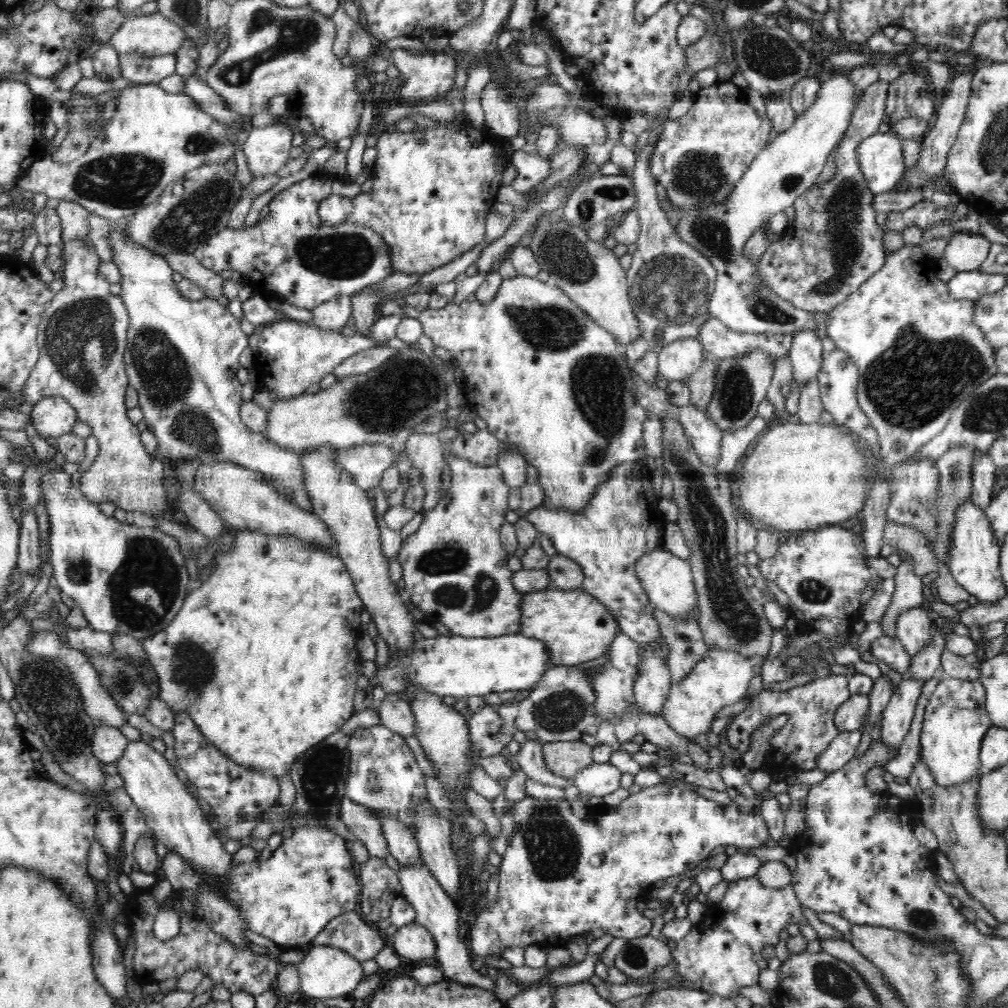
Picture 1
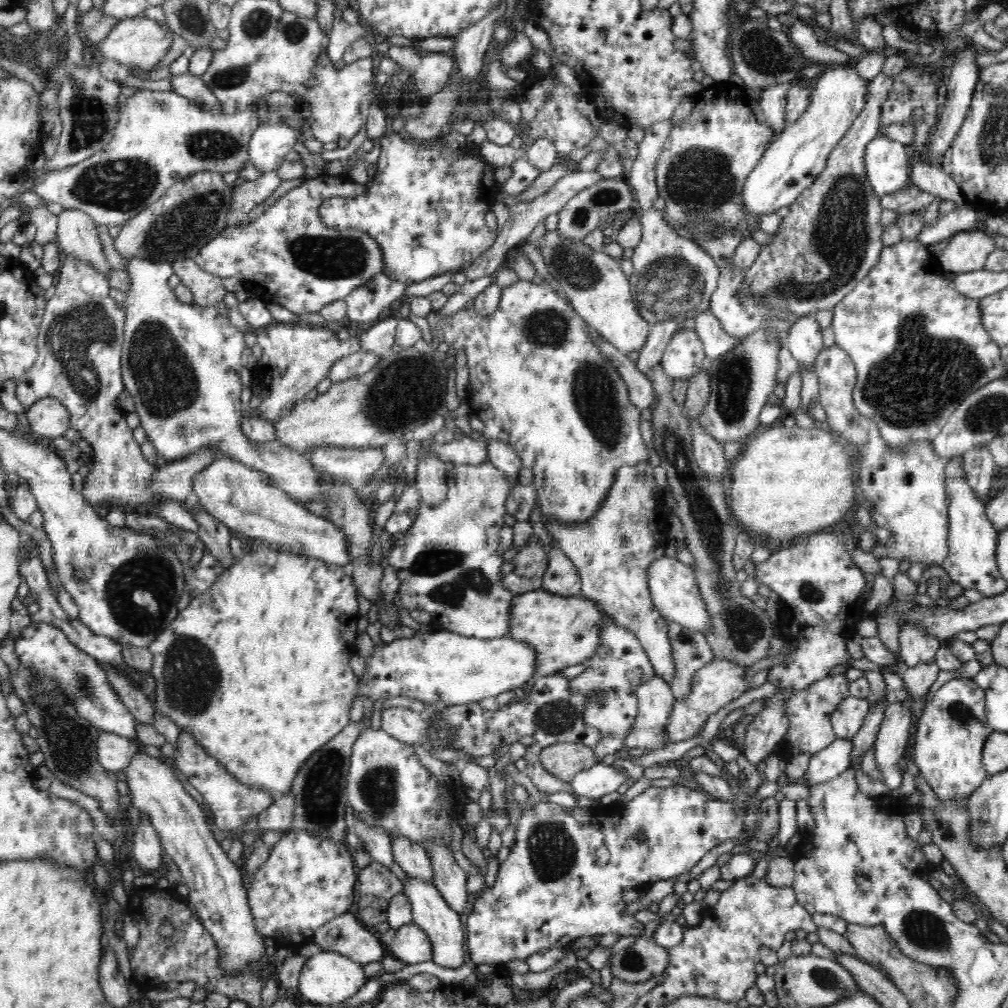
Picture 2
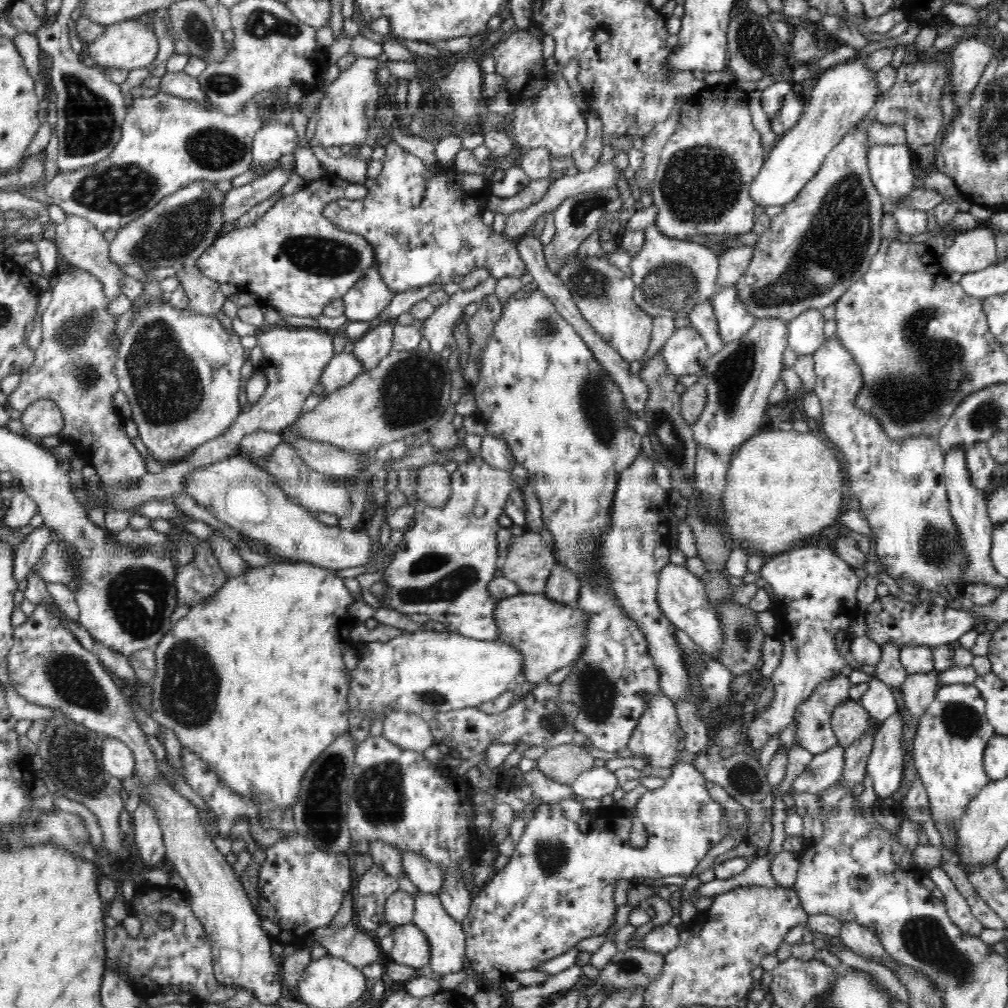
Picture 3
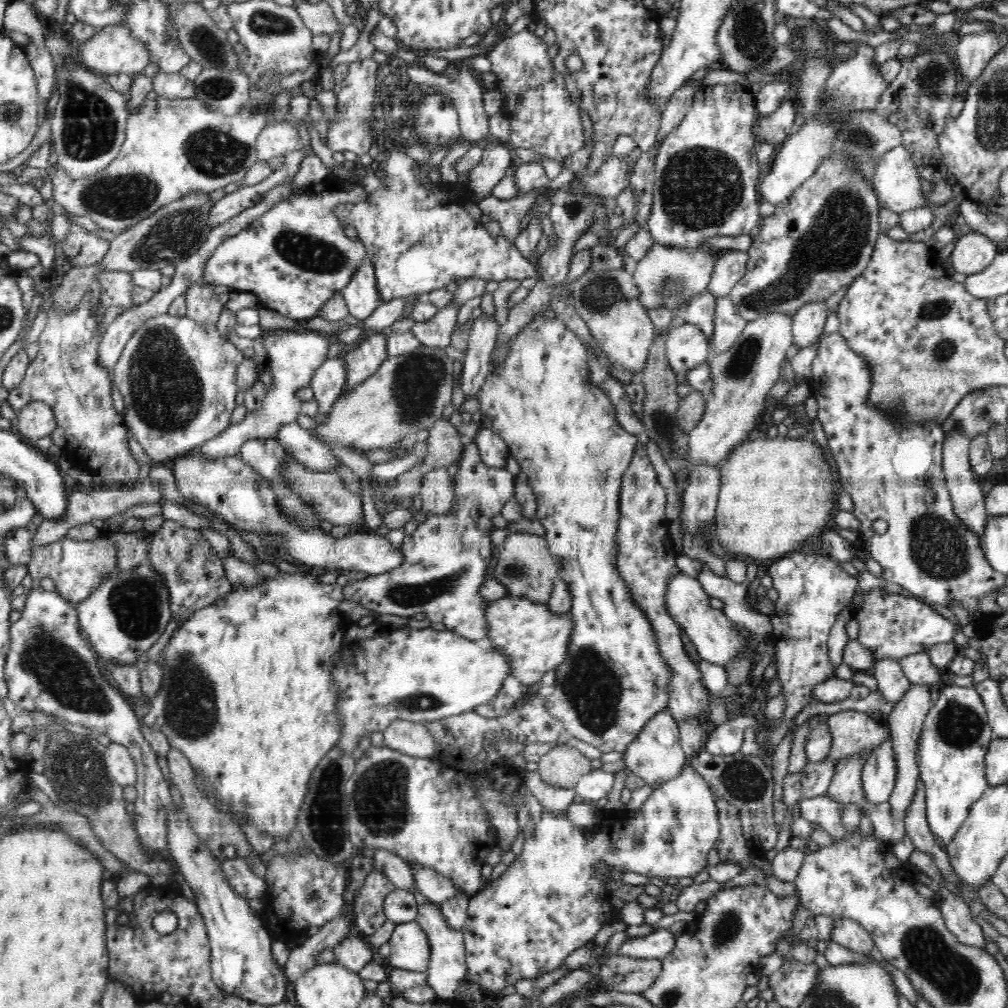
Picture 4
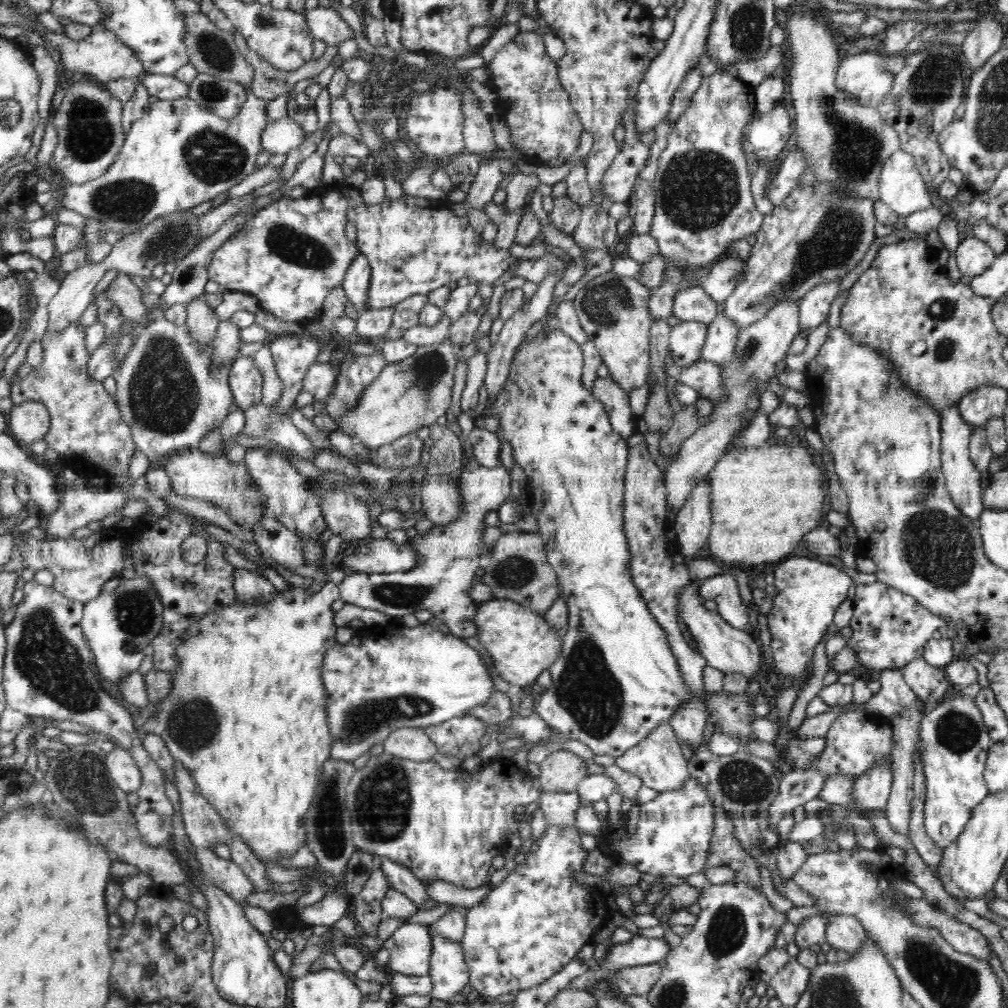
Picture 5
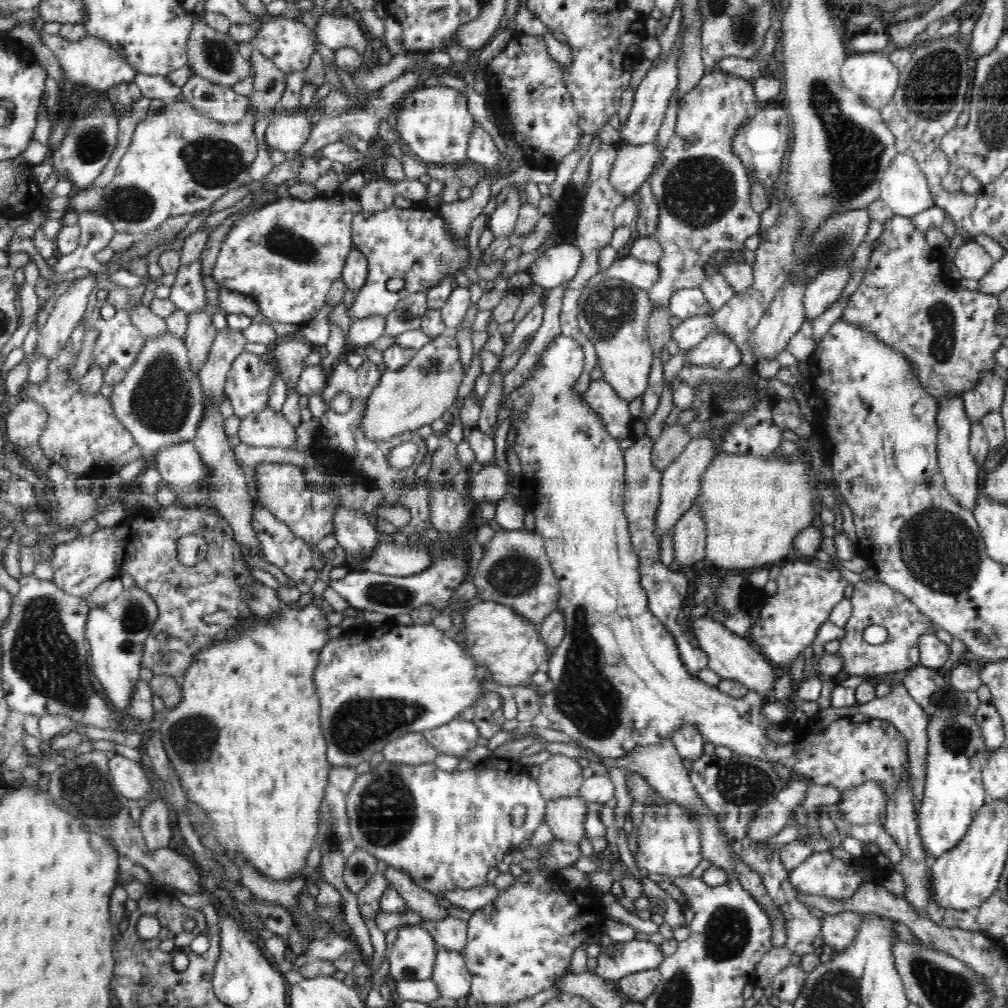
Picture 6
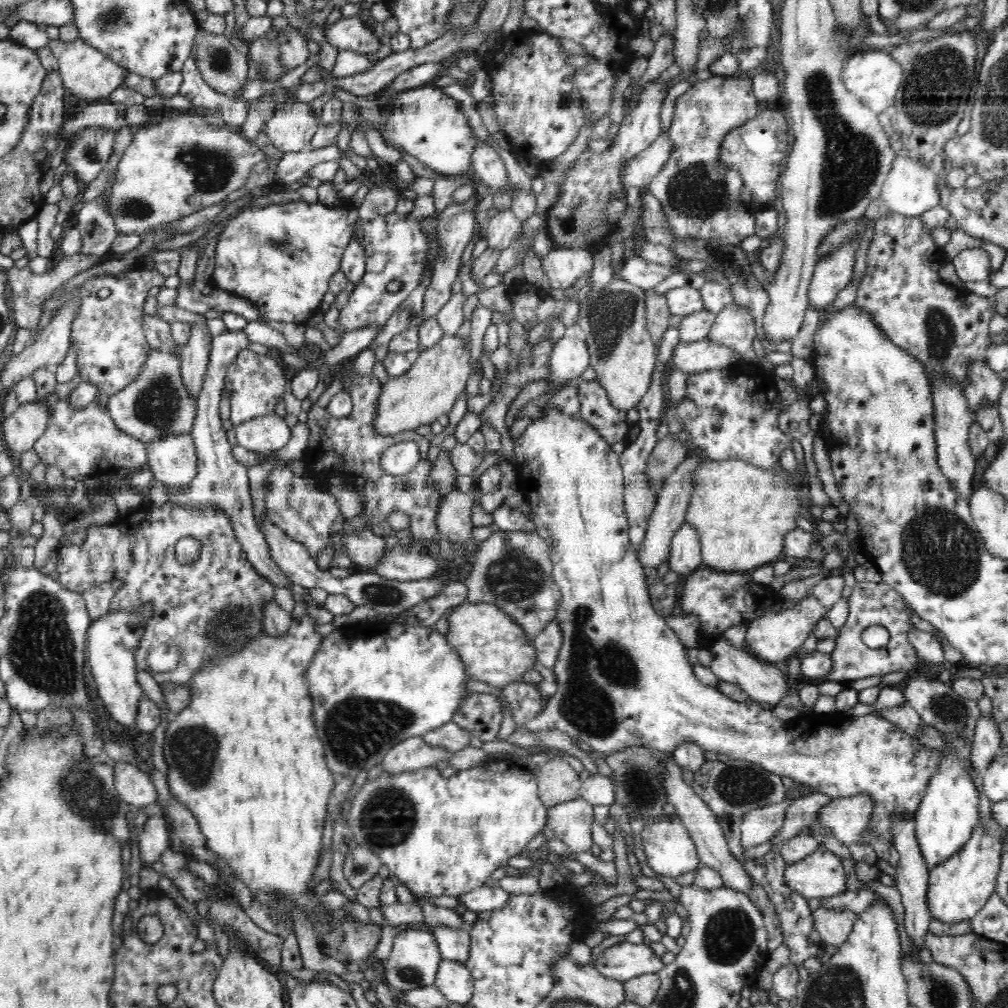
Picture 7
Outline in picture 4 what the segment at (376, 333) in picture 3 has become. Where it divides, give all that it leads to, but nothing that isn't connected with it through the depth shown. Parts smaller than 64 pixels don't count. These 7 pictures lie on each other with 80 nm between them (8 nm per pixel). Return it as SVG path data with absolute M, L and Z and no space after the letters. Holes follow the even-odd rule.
M388 331L374 334L346 354L348 372L346 372L346 384L342 388L342 394L355 390L355 387L376 373L387 360L387 333Z

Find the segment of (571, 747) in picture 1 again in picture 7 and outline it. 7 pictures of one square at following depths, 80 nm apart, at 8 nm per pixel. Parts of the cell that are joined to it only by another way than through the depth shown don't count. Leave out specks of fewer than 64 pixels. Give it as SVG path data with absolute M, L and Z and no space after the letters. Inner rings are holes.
M550 758L536 774L538 795L546 809L580 797L578 773L563 758Z

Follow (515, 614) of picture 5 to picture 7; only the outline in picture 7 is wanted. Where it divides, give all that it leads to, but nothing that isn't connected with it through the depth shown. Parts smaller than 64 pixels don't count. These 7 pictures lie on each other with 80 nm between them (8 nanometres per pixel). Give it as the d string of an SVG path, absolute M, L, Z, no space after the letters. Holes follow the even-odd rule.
M464 603L456 606L447 618L447 643L458 653L465 666L465 673L472 680L503 687L521 680L523 674L533 669L537 652L532 640L507 614L488 603Z

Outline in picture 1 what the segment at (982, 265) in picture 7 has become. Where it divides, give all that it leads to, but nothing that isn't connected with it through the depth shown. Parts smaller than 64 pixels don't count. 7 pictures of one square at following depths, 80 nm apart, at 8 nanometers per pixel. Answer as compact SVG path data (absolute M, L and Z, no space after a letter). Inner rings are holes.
M958 232L949 238L943 258L957 272L976 270L988 256L992 243L984 235L978 233Z

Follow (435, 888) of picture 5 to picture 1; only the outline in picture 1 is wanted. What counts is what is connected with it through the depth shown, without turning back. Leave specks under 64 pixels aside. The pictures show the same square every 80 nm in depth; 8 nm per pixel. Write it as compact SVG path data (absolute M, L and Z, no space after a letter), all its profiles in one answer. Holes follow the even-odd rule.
M387 818L383 822L383 834L388 842L388 850L402 867L424 865L418 842L410 829L400 821Z

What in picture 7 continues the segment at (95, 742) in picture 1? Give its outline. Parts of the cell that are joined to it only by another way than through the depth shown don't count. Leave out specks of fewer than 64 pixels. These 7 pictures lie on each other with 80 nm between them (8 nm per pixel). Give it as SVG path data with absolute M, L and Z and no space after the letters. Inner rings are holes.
M118 763L114 769L114 786L124 803L142 811L158 803L157 792L150 776L130 763Z

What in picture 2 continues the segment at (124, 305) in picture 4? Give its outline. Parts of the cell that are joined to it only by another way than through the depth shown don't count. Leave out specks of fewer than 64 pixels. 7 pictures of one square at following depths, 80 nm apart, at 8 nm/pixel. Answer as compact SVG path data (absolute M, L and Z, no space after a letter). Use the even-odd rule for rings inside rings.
M63 208L57 215L57 238L59 249L67 256L77 258L80 262L93 266L107 279L110 278L111 266L102 249L98 237L97 224L85 212Z

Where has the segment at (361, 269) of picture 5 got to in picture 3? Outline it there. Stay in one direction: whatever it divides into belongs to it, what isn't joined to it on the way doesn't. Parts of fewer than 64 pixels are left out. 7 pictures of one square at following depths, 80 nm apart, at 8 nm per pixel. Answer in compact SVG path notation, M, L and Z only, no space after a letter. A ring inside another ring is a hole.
M372 265L343 296L345 315L349 321L374 323L394 295L384 284L377 265Z

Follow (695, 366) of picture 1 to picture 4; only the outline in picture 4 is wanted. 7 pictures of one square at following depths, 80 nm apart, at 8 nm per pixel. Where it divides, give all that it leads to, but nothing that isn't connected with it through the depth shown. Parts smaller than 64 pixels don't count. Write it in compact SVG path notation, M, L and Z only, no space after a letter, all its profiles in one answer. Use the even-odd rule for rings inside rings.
M685 323L669 330L667 358L672 371L690 372L702 362L710 360L709 339L694 324Z

